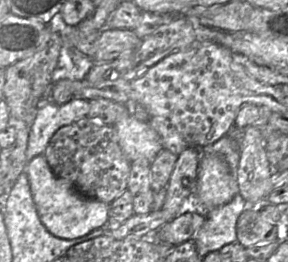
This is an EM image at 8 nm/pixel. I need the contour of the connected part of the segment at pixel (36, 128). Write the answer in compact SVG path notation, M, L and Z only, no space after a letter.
M73 97L62 105L48 101L40 107L29 127L26 150L27 163L44 153L49 141L58 129L86 117L89 110L89 101L81 97Z

